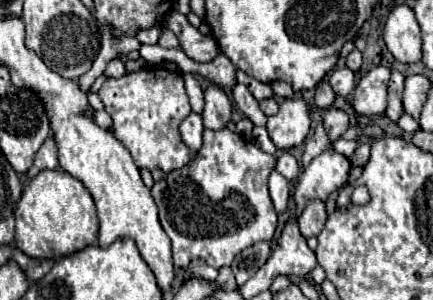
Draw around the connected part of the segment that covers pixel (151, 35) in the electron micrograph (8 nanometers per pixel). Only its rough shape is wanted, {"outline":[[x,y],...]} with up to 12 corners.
{"outline":[[152,26],[136,34],[142,44],[158,44],[164,28]]}

